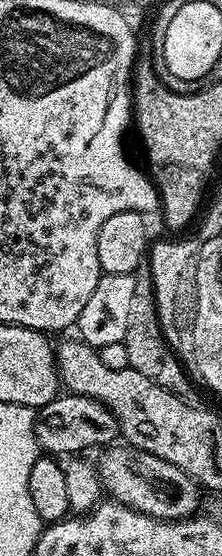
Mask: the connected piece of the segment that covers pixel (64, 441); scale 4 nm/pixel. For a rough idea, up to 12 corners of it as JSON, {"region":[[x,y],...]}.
{"region":[[65,392],[36,409],[45,454],[111,446],[120,425],[93,397]]}

